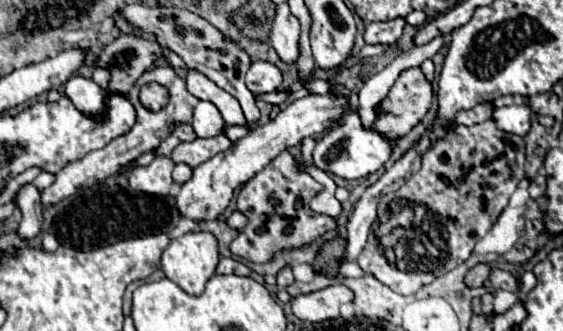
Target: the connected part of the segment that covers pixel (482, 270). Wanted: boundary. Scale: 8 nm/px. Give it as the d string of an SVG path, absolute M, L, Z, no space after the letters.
M478 263L478 265L474 265L474 267L468 271L468 275L466 275L464 281L466 281L468 287L480 287L480 285L488 279L490 271L492 271L492 265L490 265L490 263Z

